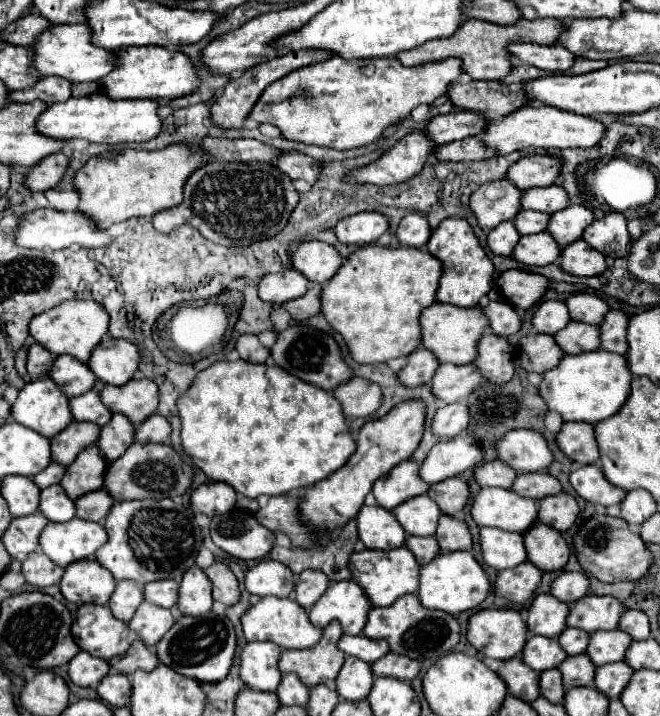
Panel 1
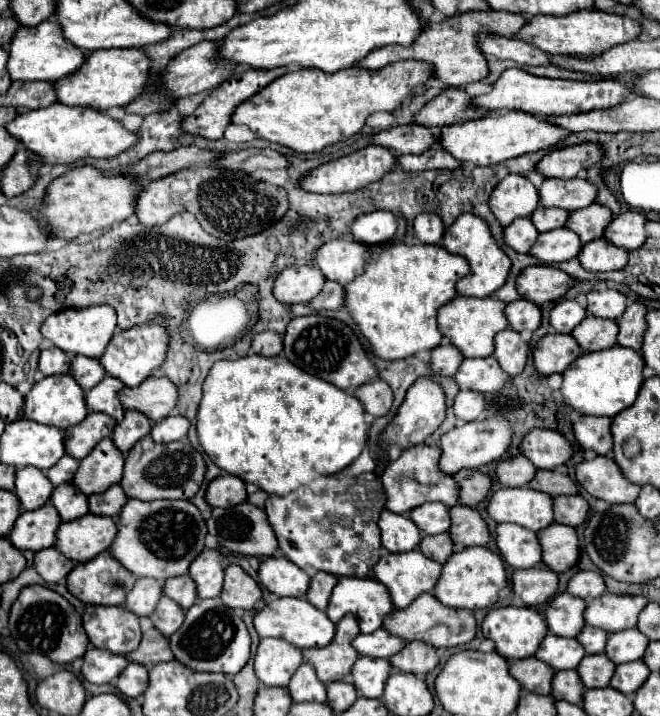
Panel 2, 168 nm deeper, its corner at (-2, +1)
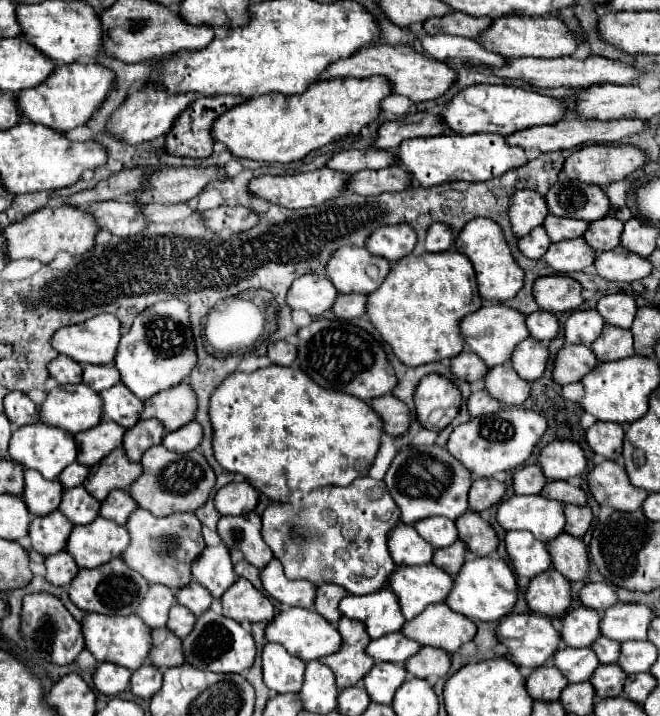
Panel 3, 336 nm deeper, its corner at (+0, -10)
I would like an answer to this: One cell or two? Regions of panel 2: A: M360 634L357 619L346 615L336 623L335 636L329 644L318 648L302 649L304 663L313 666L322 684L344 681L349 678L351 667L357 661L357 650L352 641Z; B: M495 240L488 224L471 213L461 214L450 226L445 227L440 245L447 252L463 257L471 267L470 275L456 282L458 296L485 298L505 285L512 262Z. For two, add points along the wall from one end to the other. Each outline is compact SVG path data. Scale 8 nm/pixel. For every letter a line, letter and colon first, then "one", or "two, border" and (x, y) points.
A: one
B: one

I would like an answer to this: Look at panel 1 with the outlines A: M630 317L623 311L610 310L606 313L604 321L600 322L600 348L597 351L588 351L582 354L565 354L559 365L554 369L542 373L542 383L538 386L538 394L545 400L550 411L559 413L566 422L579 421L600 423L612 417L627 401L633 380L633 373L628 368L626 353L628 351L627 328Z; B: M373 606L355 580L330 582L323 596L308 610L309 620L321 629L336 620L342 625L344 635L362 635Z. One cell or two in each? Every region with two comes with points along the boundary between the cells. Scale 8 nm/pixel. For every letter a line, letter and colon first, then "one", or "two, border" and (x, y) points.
A: two, border (600, 348), (602, 347), (606, 351), (617, 352), (625, 356)
B: one

